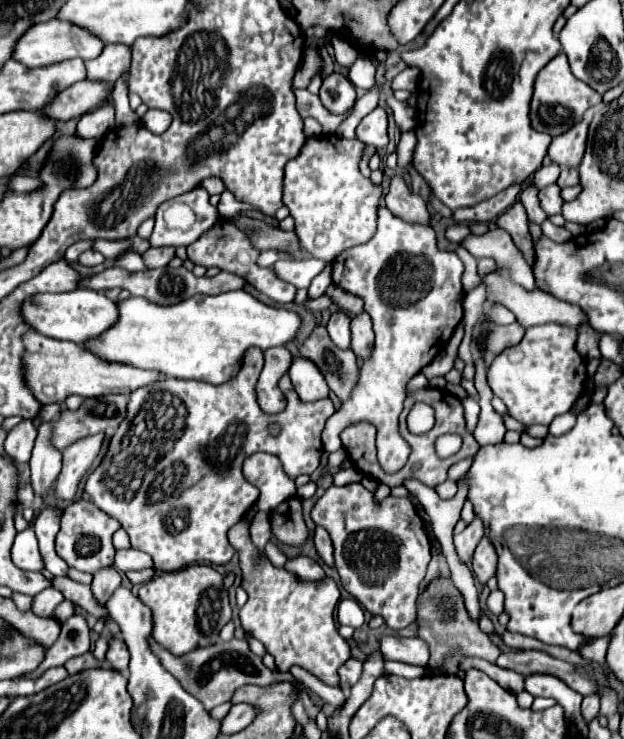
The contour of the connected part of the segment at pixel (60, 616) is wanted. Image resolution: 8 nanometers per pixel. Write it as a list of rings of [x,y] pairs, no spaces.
[[[64,600],[53,614],[53,617],[59,622],[64,622],[75,613],[75,604],[70,600]]]

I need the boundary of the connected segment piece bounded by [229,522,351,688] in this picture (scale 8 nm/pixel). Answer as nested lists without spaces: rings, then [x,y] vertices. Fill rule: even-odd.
[[[239,522],[229,530],[229,542],[239,552],[243,570],[243,590],[249,594],[247,604],[239,610],[241,626],[261,640],[267,652],[275,658],[279,672],[289,672],[291,666],[301,666],[327,686],[341,688],[339,666],[351,658],[349,642],[337,632],[333,612],[339,602],[339,588],[331,578],[319,582],[301,582],[295,574],[273,568],[269,560],[255,560],[257,548],[249,538],[249,524]]]

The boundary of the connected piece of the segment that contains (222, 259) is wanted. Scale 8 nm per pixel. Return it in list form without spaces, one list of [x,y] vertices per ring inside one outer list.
[[[221,218],[211,230],[207,230],[195,244],[187,246],[187,258],[193,260],[195,264],[201,264],[205,268],[211,268],[211,266],[217,266],[219,270],[225,270],[225,272],[233,272],[233,274],[239,274],[243,278],[247,278],[249,284],[253,284],[259,292],[267,294],[269,298],[273,298],[275,302],[281,302],[281,304],[287,304],[295,298],[295,292],[297,288],[291,286],[289,282],[283,282],[281,278],[277,278],[277,274],[271,270],[271,268],[261,268],[257,264],[257,258],[259,258],[261,250],[257,250],[253,244],[251,244],[251,238],[239,230],[233,222],[229,222],[227,218]]]

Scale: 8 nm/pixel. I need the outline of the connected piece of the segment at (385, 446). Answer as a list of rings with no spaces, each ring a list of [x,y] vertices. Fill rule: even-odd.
[[[381,204],[377,210],[377,232],[373,234],[373,238],[365,244],[343,250],[333,260],[333,284],[365,300],[365,312],[373,320],[375,346],[371,350],[371,358],[367,358],[367,362],[363,362],[361,366],[361,376],[355,386],[355,392],[351,394],[347,404],[343,404],[339,412],[335,412],[325,424],[325,430],[323,430],[325,452],[335,452],[341,448],[339,434],[345,426],[357,420],[367,420],[375,424],[377,434],[379,434],[377,458],[379,458],[381,468],[387,474],[395,474],[405,466],[411,454],[411,446],[399,434],[399,414],[405,402],[405,386],[417,372],[421,372],[423,366],[427,366],[445,348],[455,326],[463,318],[465,294],[461,286],[461,276],[463,276],[463,262],[457,258],[457,254],[447,252],[447,250],[441,252],[437,248],[437,236],[431,226],[407,222],[395,216],[391,210],[387,210],[385,204]]]

